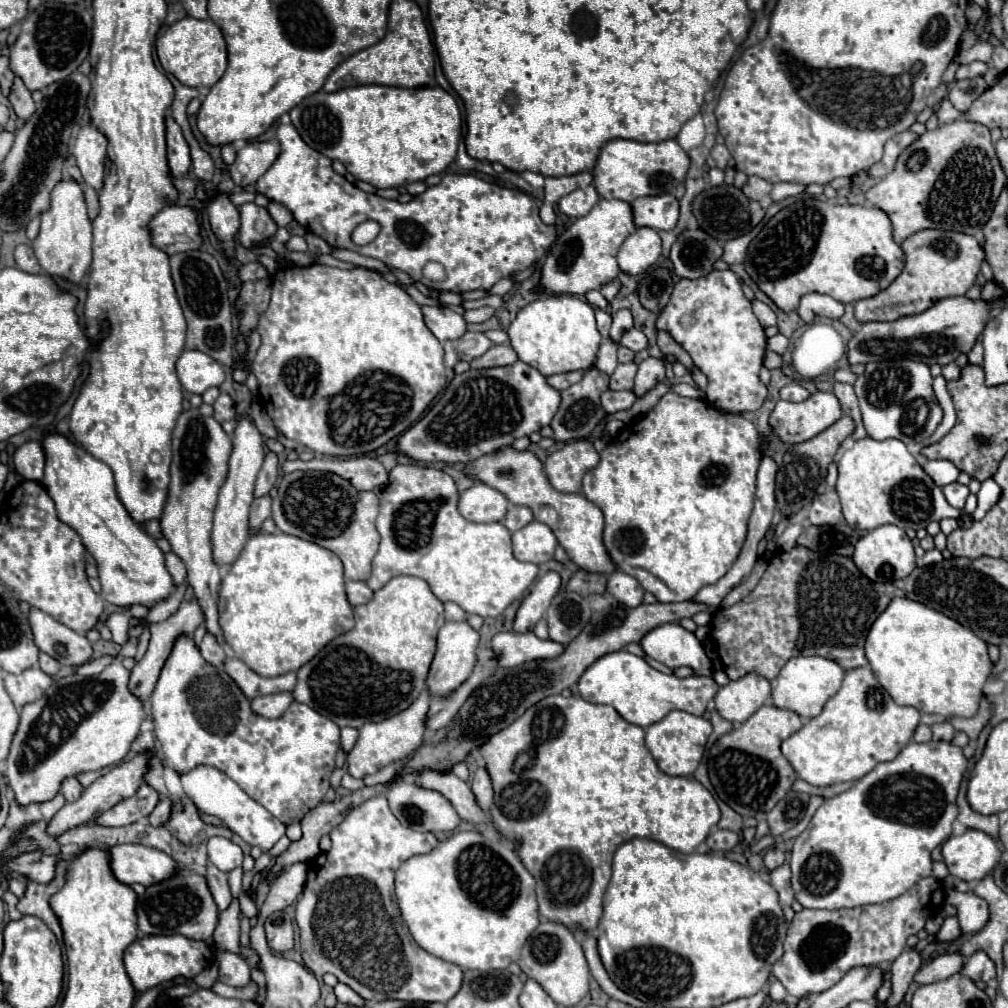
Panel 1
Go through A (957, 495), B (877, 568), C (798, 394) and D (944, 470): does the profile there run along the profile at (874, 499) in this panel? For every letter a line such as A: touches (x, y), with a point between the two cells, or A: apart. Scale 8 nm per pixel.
A: touches (948, 501)
B: touches (886, 523)
C: apart
D: touches (930, 477)

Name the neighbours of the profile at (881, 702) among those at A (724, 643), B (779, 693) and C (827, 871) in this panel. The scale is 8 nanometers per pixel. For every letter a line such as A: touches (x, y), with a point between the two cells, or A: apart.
A: touches (856, 667)
B: touches (828, 699)
C: touches (884, 761)

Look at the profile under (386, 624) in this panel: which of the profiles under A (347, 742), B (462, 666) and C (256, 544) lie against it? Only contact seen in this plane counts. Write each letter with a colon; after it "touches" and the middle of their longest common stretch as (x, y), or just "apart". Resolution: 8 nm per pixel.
A: touches (350, 726)
B: touches (433, 655)
C: touches (331, 640)

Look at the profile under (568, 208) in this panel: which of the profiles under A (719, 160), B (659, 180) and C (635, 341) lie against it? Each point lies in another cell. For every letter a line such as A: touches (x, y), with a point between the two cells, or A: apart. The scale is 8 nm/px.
A: apart
B: touches (596, 190)
C: apart

